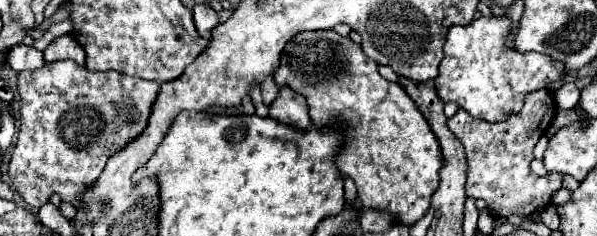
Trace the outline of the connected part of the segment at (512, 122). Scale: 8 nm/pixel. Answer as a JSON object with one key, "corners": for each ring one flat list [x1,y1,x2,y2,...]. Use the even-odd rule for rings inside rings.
{"corners":[[549,90,531,92,525,98,525,106,519,114,511,114,505,122,475,120,463,108,449,118,447,126,459,136,467,154,467,196,483,198,489,204,493,216,531,216,549,206,551,196,561,188,561,173,537,176,531,172,529,164,533,160,533,148,537,140,549,128,555,116,555,102]]}

